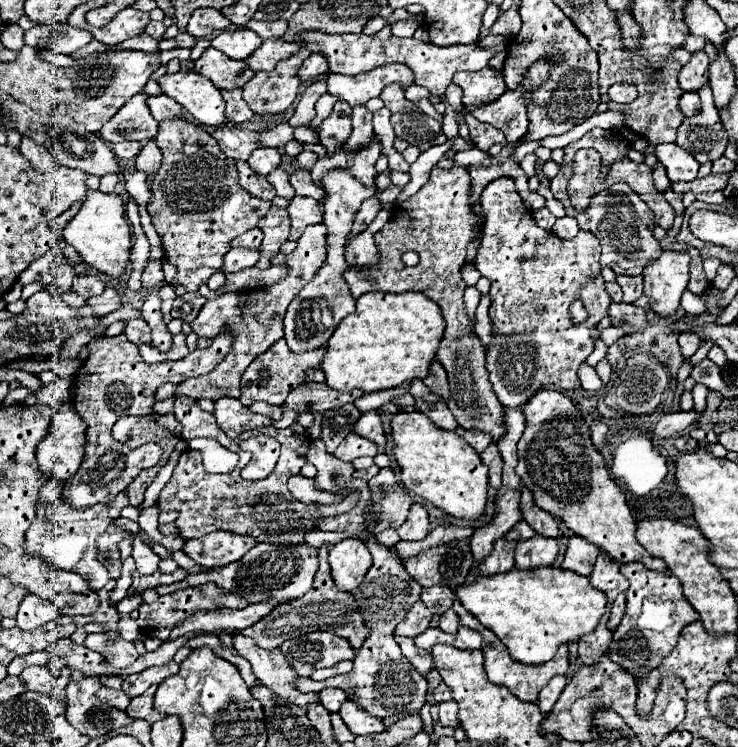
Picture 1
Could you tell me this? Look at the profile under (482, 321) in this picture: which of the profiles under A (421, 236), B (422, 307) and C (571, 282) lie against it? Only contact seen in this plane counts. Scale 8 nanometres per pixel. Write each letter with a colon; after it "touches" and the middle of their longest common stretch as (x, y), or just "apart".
A: touches (477, 335)
B: apart
C: touches (489, 315)

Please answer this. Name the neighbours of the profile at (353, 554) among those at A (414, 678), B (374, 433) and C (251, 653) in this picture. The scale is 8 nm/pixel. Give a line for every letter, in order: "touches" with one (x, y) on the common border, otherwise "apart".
A: touches (369, 567)
B: apart
C: apart

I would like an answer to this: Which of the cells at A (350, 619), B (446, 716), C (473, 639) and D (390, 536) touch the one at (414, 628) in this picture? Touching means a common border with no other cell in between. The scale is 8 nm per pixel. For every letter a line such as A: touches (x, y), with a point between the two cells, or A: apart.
A: apart
B: apart
C: apart
D: apart

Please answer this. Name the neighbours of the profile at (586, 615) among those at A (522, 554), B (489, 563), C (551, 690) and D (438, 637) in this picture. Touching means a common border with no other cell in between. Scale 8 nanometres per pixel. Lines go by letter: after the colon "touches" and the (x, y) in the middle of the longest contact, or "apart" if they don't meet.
A: touches (533, 567)
B: touches (496, 573)
C: apart
D: apart

